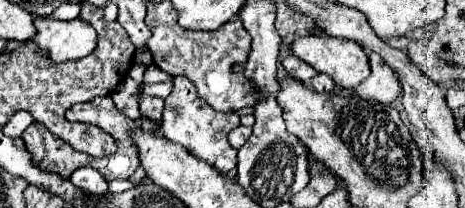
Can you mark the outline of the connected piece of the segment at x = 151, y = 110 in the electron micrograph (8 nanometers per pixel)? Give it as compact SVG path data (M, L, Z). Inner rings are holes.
M140 97L140 111L142 115L160 121L162 119L162 111L164 111L164 101L158 97Z

